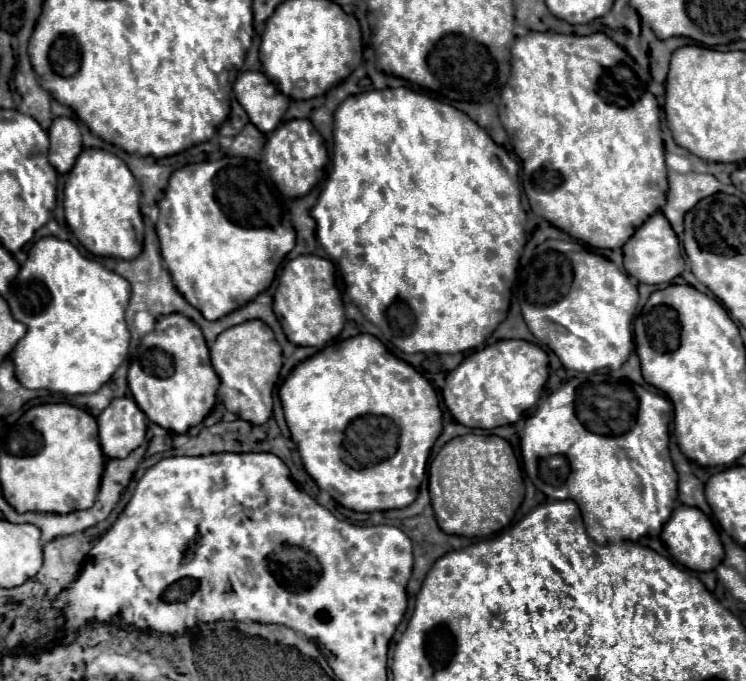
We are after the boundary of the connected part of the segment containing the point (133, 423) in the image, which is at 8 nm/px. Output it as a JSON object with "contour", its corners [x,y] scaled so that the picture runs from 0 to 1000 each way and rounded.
{"contour":[[[176,583],[151,586],[130,612],[130,621],[133,651],[143,671],[165,674],[194,649],[197,612]]]}

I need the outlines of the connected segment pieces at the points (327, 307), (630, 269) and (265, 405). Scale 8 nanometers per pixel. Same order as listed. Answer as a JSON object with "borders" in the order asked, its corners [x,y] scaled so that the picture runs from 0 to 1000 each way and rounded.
{"borders":[[[[401,374],[379,392],[369,427],[366,457],[390,504],[403,510],[436,510],[436,504],[454,495],[462,477],[462,457],[457,430],[449,419],[449,404],[449,389],[425,374]]],[[[889,313],[873,316],[873,319],[851,339],[851,345],[838,357],[835,374],[838,374],[838,398],[840,398],[849,410],[854,410],[857,416],[870,416],[870,419],[894,416],[894,413],[899,413],[902,407],[913,404],[913,401],[916,401],[916,392],[918,392],[910,351],[908,351],[905,339],[899,336],[899,330],[894,327],[894,322],[891,322]]],[[[339,468],[299,486],[283,507],[283,536],[296,557],[291,580],[304,604],[339,624],[353,624],[366,606],[366,568],[379,536],[377,510],[369,501],[363,480],[350,468]]]]}

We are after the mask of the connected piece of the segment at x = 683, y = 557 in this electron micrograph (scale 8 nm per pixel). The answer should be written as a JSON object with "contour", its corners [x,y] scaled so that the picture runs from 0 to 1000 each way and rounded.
{"contour":[[[910,742],[902,750],[899,762],[891,768],[891,774],[886,780],[886,794],[891,797],[899,818],[910,830],[916,830],[926,838],[953,838],[969,824],[969,800],[966,800],[964,783],[958,780],[950,759],[942,750],[937,750],[934,744]]]}

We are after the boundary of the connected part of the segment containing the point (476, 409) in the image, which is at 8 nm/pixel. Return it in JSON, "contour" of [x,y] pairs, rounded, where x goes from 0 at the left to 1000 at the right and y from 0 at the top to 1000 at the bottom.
{"contour":[[[696,498],[664,501],[642,515],[634,515],[613,542],[599,551],[592,583],[610,618],[618,624],[664,630],[693,621],[701,604],[716,598],[731,570],[728,565],[733,554],[736,530],[725,510]]]}

